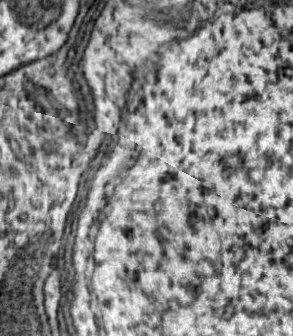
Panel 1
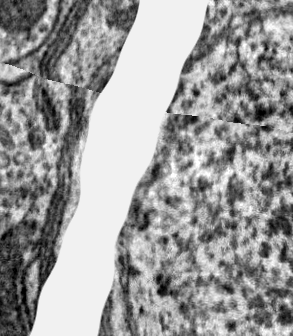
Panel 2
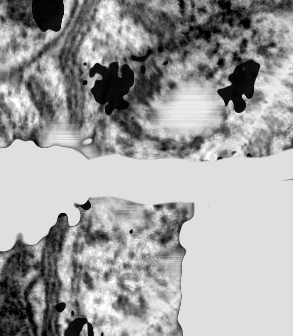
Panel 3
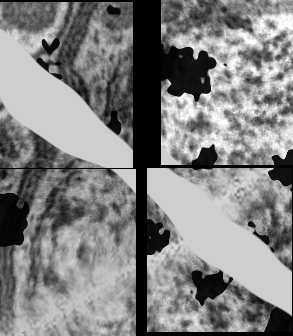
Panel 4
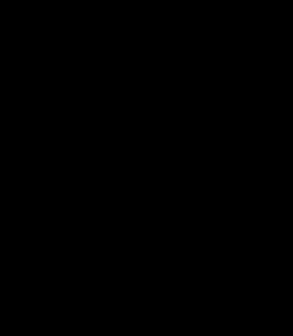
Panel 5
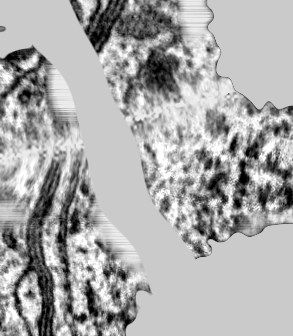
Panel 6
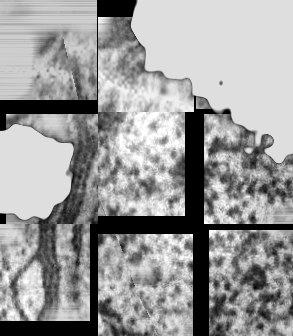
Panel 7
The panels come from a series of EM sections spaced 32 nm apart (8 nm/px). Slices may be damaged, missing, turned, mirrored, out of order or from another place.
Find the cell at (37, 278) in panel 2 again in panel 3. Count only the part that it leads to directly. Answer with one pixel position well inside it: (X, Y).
(37, 296)

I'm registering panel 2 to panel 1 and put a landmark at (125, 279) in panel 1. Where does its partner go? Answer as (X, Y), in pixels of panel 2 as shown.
(157, 284)

